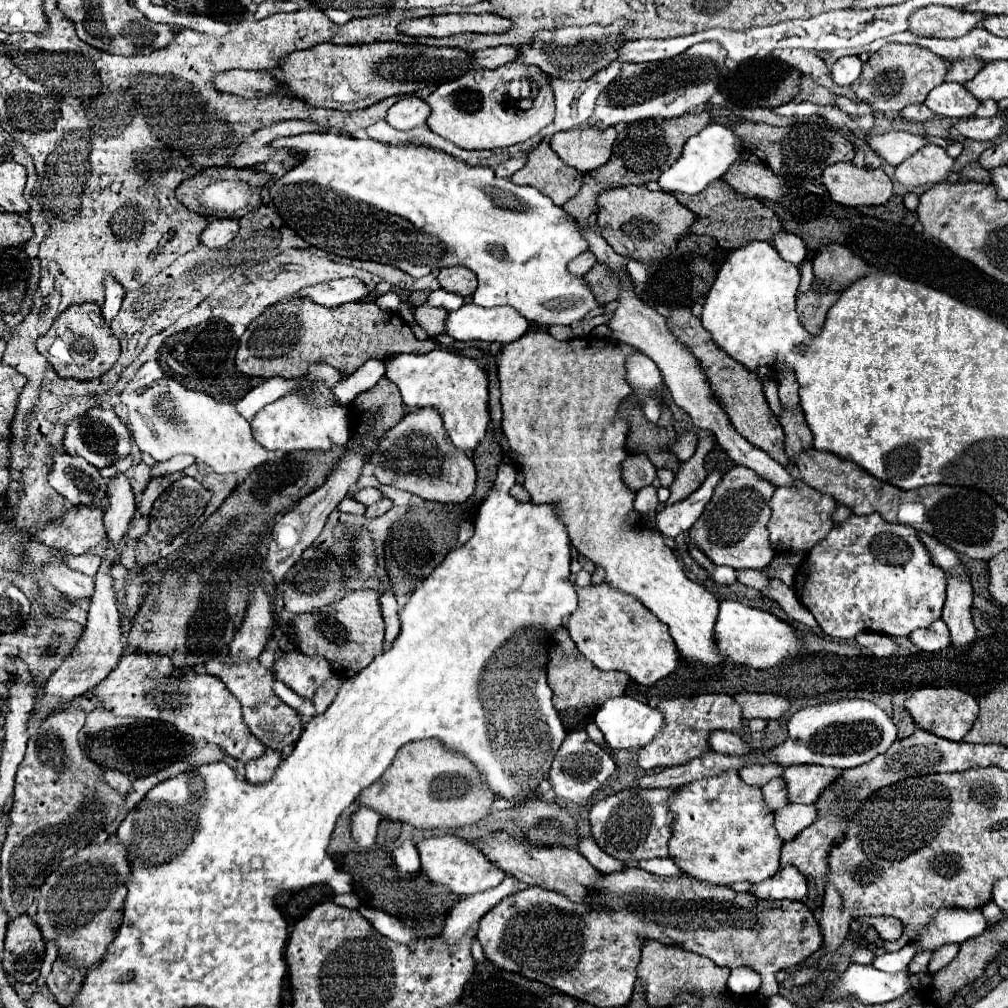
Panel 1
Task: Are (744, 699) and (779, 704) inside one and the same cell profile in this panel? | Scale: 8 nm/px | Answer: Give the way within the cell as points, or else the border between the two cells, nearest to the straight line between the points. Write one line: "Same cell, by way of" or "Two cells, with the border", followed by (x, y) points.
Same cell, by way of (762, 706)

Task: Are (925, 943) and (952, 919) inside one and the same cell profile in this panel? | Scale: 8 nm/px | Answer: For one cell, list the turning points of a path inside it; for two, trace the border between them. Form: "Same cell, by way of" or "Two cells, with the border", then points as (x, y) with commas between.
Same cell, by way of (946, 935)

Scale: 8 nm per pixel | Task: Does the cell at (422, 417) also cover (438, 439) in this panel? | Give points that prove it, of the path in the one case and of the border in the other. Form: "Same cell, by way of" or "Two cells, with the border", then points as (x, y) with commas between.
Same cell, by way of (432, 426)

